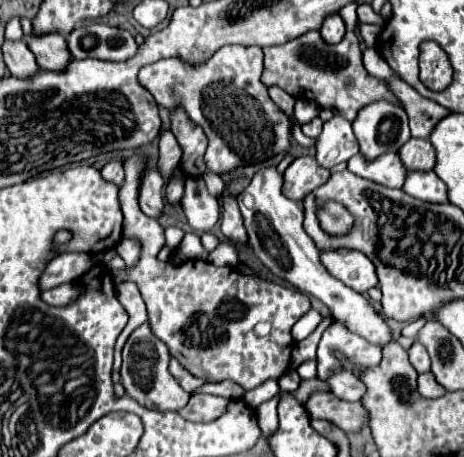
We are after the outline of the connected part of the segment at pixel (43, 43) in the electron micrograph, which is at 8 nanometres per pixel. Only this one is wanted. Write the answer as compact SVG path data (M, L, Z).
M60 33L48 35L28 35L26 43L36 57L40 69L62 71L70 63L70 51L66 47L66 39Z

